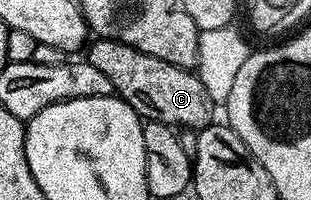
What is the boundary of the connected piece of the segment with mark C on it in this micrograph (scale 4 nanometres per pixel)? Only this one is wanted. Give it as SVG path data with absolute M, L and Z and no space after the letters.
M96 38L94 42L86 48L85 62L105 73L112 92L127 102L139 116L150 116L152 120L176 129L200 129L212 122L213 104L198 74L169 61L149 57L149 53L141 53L116 39Z

